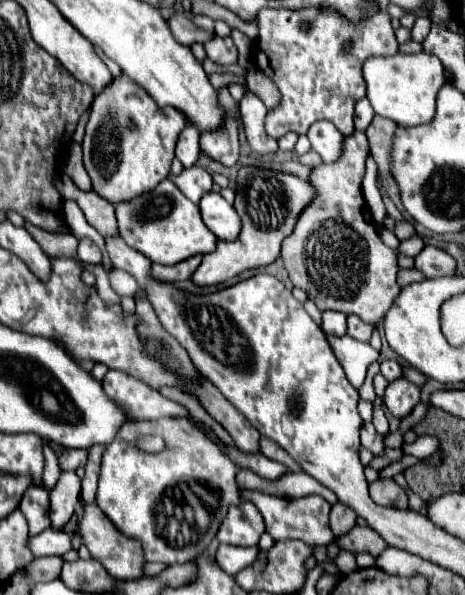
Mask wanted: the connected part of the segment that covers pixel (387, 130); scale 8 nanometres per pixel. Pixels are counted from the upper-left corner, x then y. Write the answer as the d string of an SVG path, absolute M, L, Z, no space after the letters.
M375 116L371 126L367 128L367 140L369 140L369 146L371 146L371 156L373 160L377 162L379 166L379 172L381 174L391 174L389 172L389 162L387 162L387 154L389 154L389 148L391 148L391 138L393 138L393 132L395 132L395 122L391 120L385 120L383 116Z

